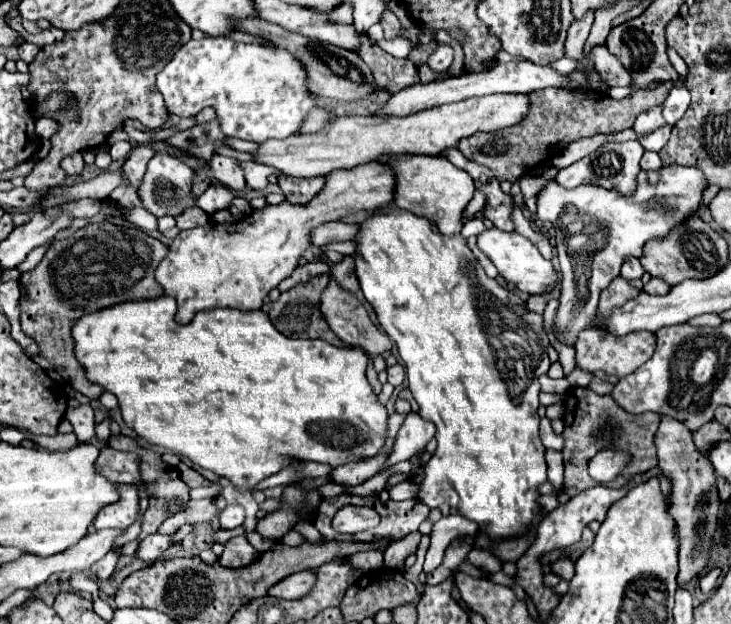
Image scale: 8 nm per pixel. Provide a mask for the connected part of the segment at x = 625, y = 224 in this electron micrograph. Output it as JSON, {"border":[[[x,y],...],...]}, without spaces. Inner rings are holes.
{"border":[[[686,165],[662,167],[658,183],[650,183],[642,171],[636,183],[638,187],[630,195],[592,185],[564,189],[558,187],[556,181],[550,181],[538,193],[538,217],[552,227],[560,227],[560,233],[556,233],[556,251],[562,271],[562,295],[554,331],[562,343],[574,343],[578,333],[588,327],[596,313],[600,291],[620,275],[622,263],[632,255],[642,257],[642,249],[648,241],[666,237],[676,225],[684,223],[684,219],[696,215],[702,207],[704,191],[708,189],[704,173]],[[574,225],[576,233],[572,235]]]}

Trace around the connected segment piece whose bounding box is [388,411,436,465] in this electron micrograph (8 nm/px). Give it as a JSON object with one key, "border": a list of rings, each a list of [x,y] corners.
{"border":[[[410,411],[396,435],[394,451],[388,455],[388,465],[396,465],[416,455],[420,449],[426,447],[426,443],[434,437],[434,433],[436,427],[432,421],[426,421],[418,413]]]}

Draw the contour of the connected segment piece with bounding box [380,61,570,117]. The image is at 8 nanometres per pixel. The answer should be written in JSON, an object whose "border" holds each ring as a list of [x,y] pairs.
{"border":[[[528,61],[524,63],[500,63],[496,65],[492,71],[486,73],[462,73],[460,77],[450,77],[444,81],[436,81],[436,83],[418,83],[412,85],[408,89],[398,91],[396,95],[390,97],[390,103],[384,107],[384,111],[380,111],[382,115],[410,115],[428,107],[436,107],[436,105],[444,105],[450,101],[460,101],[460,99],[468,99],[468,97],[478,97],[478,95],[490,95],[490,93],[532,93],[538,89],[546,89],[546,87],[556,87],[556,89],[564,89],[570,85],[570,77],[558,73],[552,67],[540,67],[540,65],[532,65]]]}

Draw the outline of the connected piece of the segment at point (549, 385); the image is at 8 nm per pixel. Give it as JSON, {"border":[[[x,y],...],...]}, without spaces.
{"border":[[[548,375],[540,377],[540,385],[542,385],[544,393],[556,393],[556,395],[566,393],[568,387],[570,387],[570,383],[568,383],[566,377],[562,377],[562,379],[550,379]]]}

